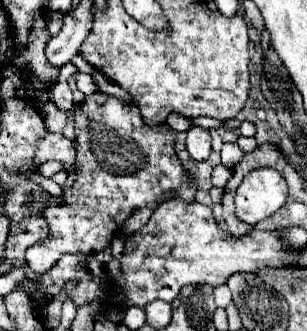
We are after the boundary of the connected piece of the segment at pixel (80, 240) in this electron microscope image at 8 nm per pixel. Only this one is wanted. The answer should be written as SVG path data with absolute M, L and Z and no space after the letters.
M94 92L90 96L84 96L80 106L74 110L74 114L78 120L78 124L74 126L76 164L78 164L76 182L70 188L64 188L60 198L52 196L48 208L44 210L44 218L46 218L48 230L50 230L48 240L36 242L34 246L30 246L26 250L26 264L38 276L48 272L50 268L54 268L62 254L94 256L96 252L100 252L102 248L106 248L110 244L112 236L122 228L122 224L130 218L130 214L136 208L154 204L162 194L176 190L176 192L180 192L178 196L184 202L192 202L194 192L196 192L196 188L192 188L192 184L188 184L186 170L176 156L176 150L174 150L176 136L168 128L168 124L152 128L152 126L144 124L136 106L130 106L124 100L102 94L102 92Z

